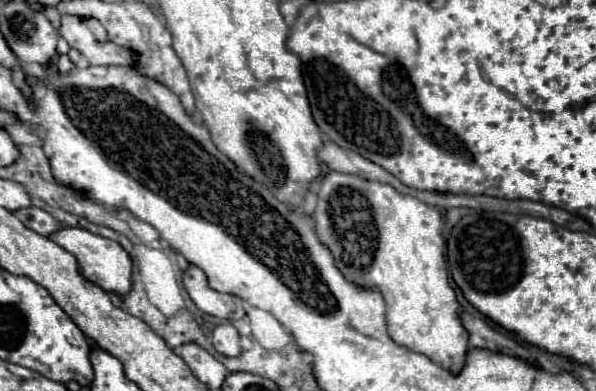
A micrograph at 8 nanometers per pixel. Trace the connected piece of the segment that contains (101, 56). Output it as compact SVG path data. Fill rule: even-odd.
M62 16L58 32L70 48L76 48L92 66L130 66L136 62L136 54L132 50L114 42L98 42L82 18Z

